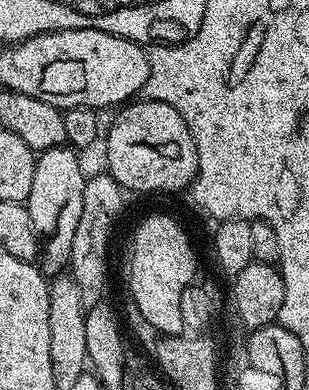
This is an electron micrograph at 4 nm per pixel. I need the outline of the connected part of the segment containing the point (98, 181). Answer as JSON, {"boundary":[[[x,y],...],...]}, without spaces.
{"boundary":[[[108,174],[90,175],[83,186],[83,211],[79,213],[79,227],[75,229],[75,238],[71,242],[69,268],[86,306],[96,304],[104,297],[101,295],[105,292],[105,279],[109,276],[109,239],[113,236],[113,227],[121,212],[121,196],[121,185]]]}

